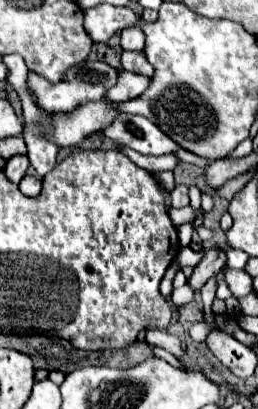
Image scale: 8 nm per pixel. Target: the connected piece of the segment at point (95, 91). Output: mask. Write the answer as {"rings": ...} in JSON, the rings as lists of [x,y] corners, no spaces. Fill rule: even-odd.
{"rings":[[[86,60],[86,62],[80,62],[76,66],[72,66],[64,78],[56,84],[40,78],[38,74],[34,72],[28,72],[28,92],[32,94],[32,98],[36,100],[36,104],[46,110],[46,112],[70,112],[74,110],[78,104],[86,102],[86,100],[102,100],[104,98],[104,92],[108,88],[112,88],[116,84],[116,72],[114,68],[110,68],[106,62],[92,62],[92,60]]]}

